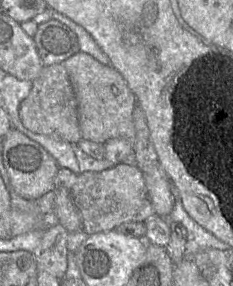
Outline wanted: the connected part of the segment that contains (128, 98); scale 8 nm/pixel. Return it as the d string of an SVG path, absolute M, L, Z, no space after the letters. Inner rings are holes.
M82 51L72 55L61 64L68 73L75 93L82 138L101 144L112 138L122 138L134 144L136 130L133 110L137 100L122 75L112 66L104 65Z

